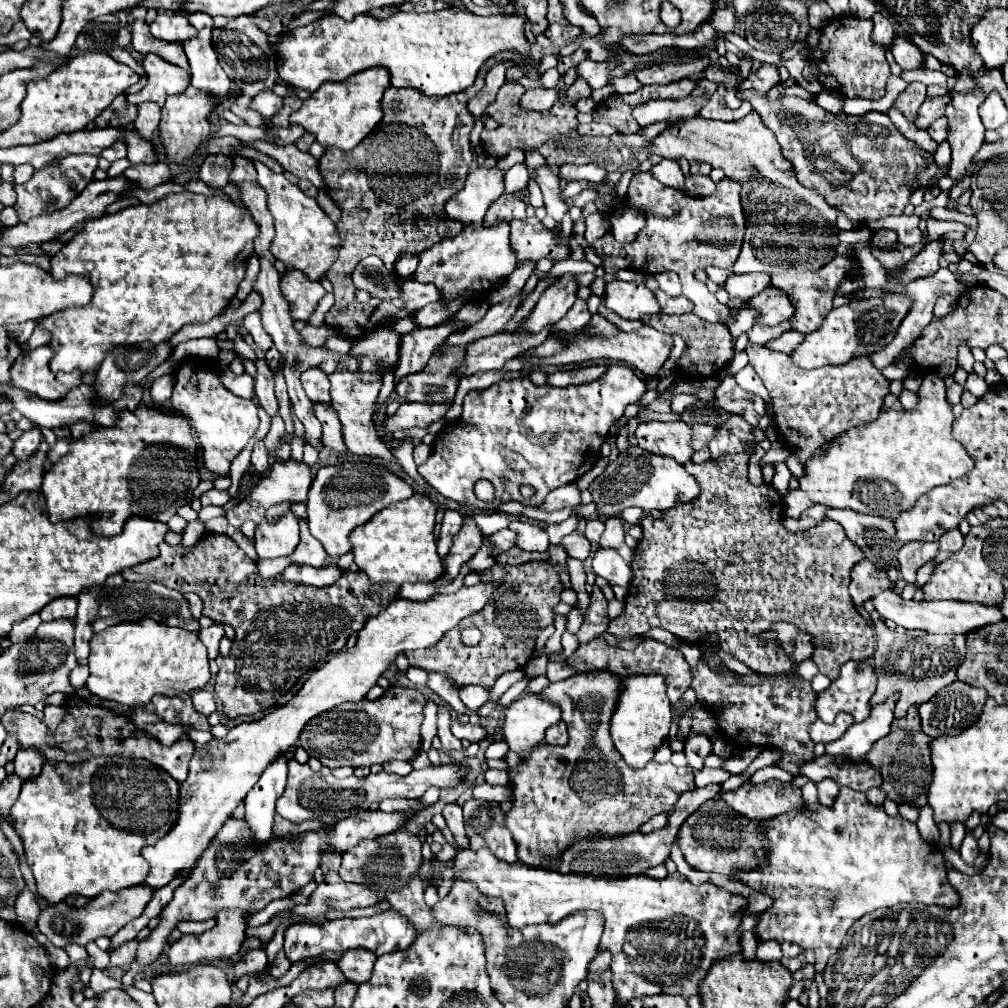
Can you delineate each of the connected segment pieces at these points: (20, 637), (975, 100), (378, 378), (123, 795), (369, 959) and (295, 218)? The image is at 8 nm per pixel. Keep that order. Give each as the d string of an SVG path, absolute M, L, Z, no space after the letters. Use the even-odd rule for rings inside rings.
M30 616L30 618L26 618L26 620L22 620L22 622L18 622L12 630L10 630L10 634L8 634L8 638L12 640L12 644L18 644L18 642L26 642L26 640L30 640L32 638L32 634L36 632L36 628L42 624L42 620L40 620L40 616Z
M976 86L970 92L952 92L952 100L946 106L946 116L950 120L948 142L952 148L950 176L956 180L970 174L970 160L984 142L984 124L978 114L978 106L984 98L984 90Z
M380 328L368 336L364 336L362 340L354 342L348 356L354 358L358 362L358 372L350 372L346 362L340 362L338 368L328 376L330 378L330 394L332 394L332 408L338 412L338 418L342 422L342 428L344 428L344 442L348 446L348 450L352 454L358 454L358 456L368 456L368 458L374 458L374 456L380 456L384 458L386 462L396 462L394 456L390 454L390 450L386 448L386 444L378 438L378 432L376 432L376 414L374 414L374 402L376 402L376 396L382 388L382 370L394 370L398 366L398 350L400 350L400 342L402 342L402 336L400 332L392 330L392 328Z
M100 756L78 764L44 764L40 776L22 784L22 792L12 808L14 828L24 842L38 894L48 904L58 904L70 894L94 898L106 890L118 892L142 884L150 872L150 864L142 858L140 850L148 844L154 844L176 824L178 796L180 784L172 776L162 774L156 764L150 764L142 758Z
M366 948L346 950L338 962L344 976L354 984L364 984L372 976L372 968L376 962L376 954Z
M256 162L258 184L268 194L268 208L276 220L276 236L270 244L270 252L276 260L282 260L288 268L296 268L304 272L310 280L320 280L326 276L334 260L338 258L338 248L342 246L340 236L336 232L336 224L330 216L318 206L314 198L308 198L298 186L290 184L284 174L274 174L264 164Z

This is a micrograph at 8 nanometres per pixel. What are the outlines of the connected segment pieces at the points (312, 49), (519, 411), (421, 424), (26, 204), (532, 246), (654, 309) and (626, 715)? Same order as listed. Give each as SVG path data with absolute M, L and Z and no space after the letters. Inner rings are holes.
M454 4L442 12L426 12L426 14L416 14L416 12L396 12L388 18L374 18L370 14L356 14L350 22L338 18L338 16L324 16L308 26L296 28L288 34L282 34L282 40L278 46L274 46L274 54L280 58L278 62L278 74L280 80L294 86L302 88L308 92L316 92L320 84L324 82L342 82L348 76L368 70L372 66L384 66L390 70L392 76L392 86L396 88L416 88L422 94L428 96L448 96L454 92L462 92L470 88L476 80L478 70L482 64L500 54L500 52L518 52L522 56L530 54L530 42L524 34L526 26L526 16L524 8L514 8L510 14L496 14L496 16L476 16L470 14L464 6Z
M616 364L598 380L582 386L534 386L530 378L522 378L498 382L488 390L470 392L464 398L460 420L442 428L432 446L432 456L418 466L418 472L444 498L480 510L488 510L488 504L474 494L474 484L480 478L494 484L496 492L490 508L500 504L500 494L504 490L508 490L516 502L538 508L544 504L548 492L580 478L586 460L592 460L592 466L600 460L600 446L608 438L612 422L622 418L624 408L636 404L646 390L642 378L628 366ZM522 484L534 486L538 494L532 500L524 500L520 496Z
M452 400L448 402L404 402L396 410L394 416L386 416L386 432L396 432L396 430L406 430L406 428L428 428L430 424L442 420L446 412L450 410Z
M66 156L62 160L48 162L42 170L36 170L26 184L16 184L14 190L18 194L18 200L14 204L14 210L20 222L28 222L30 218L52 214L56 210L66 208L90 184L90 180L94 180L96 168L98 168L98 156Z
M536 216L526 218L526 220L512 220L510 222L512 232L512 248L518 252L520 260L542 260L548 258L552 262L560 262L570 258L572 246L568 240L558 238L558 228L556 234L548 230Z
M610 280L606 286L606 306L626 320L638 320L642 314L660 314L658 300L642 282Z
M660 674L650 676L628 676L624 678L622 696L618 702L618 708L610 722L610 732L616 750L622 754L622 758L634 766L644 768L652 758L654 752L662 746L664 738L670 732L672 712L670 712L670 700L666 694L666 684Z

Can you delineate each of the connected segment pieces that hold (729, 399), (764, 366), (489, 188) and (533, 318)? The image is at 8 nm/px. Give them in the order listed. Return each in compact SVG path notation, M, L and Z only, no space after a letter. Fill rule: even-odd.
M726 376L722 380L722 384L716 388L716 400L722 402L722 408L726 412L742 412L742 416L748 420L748 424L752 426L752 432L756 436L756 440L764 440L764 430L758 426L760 418L764 416L766 408L764 408L764 400L752 392L742 390L734 376Z
M748 344L746 354L770 394L778 434L798 456L800 464L806 464L806 460L810 460L816 452L824 454L832 440L850 428L874 422L880 414L884 396L890 392L890 382L880 374L878 368L872 366L870 356L858 356L842 366L804 370L796 366L788 354L774 352L768 346ZM794 426L800 432L794 432Z
M494 166L472 168L462 188L446 204L446 214L464 226L478 228L484 222L488 206L504 194L504 172Z
M562 274L560 278L556 278L540 294L536 308L526 318L526 322L520 324L520 328L530 330L530 332L538 332L548 324L558 322L558 318L562 318L576 302L578 288L580 288L580 284L576 280L576 274Z

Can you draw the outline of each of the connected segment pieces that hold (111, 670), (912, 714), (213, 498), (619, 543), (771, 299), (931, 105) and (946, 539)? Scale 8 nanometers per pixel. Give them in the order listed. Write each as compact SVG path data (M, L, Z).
M150 618L110 626L92 636L90 648L88 690L104 700L114 700L124 706L144 706L154 694L190 694L192 690L204 688L210 680L208 656L198 632L172 628Z
M910 708L908 714L902 720L894 720L892 730L908 730L908 732L918 732L920 730L920 716L918 716L918 708Z
M208 490L200 496L200 500L202 500L202 506L210 506L210 504L224 506L228 500L232 500L232 494L228 490Z
M612 516L612 518L606 518L604 524L606 524L606 530L604 530L602 538L600 538L600 546L604 546L604 548L608 546L608 548L618 550L622 558L632 558L632 552L624 542L624 534L626 534L624 520L618 518L618 516Z
M768 288L766 292L762 292L760 296L752 298L744 308L752 308L760 314L758 322L762 324L768 324L768 326L776 326L780 324L782 320L790 318L794 308L790 306L790 298L784 296L782 292L774 292L772 288Z
M942 96L942 98L926 98L926 102L922 104L922 108L920 108L920 114L918 114L918 118L916 118L916 126L918 128L930 128L930 124L936 120L936 118L940 118L940 116L944 116L944 106L946 106L946 100L948 100L948 96Z
M950 530L950 532L946 532L946 536L942 536L942 540L938 544L940 544L938 556L934 558L936 564L942 562L942 560L946 560L948 556L952 556L952 552L956 552L958 548L962 548L964 536L960 534L960 530Z

